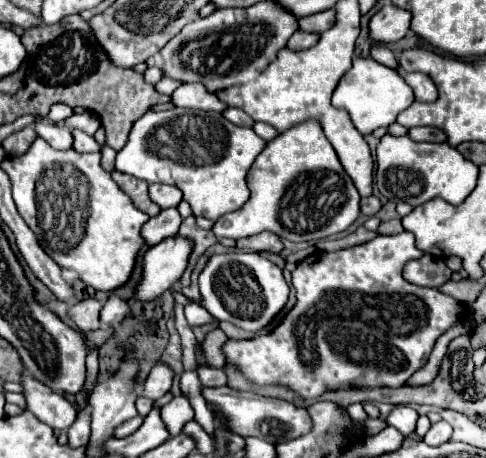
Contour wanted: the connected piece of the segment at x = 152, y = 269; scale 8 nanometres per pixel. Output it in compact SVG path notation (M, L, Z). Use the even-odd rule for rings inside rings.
M178 234L152 246L144 254L144 272L142 282L136 290L136 298L142 302L154 300L162 292L166 292L176 280L180 280L188 266L192 246L194 244L188 242L188 238Z

